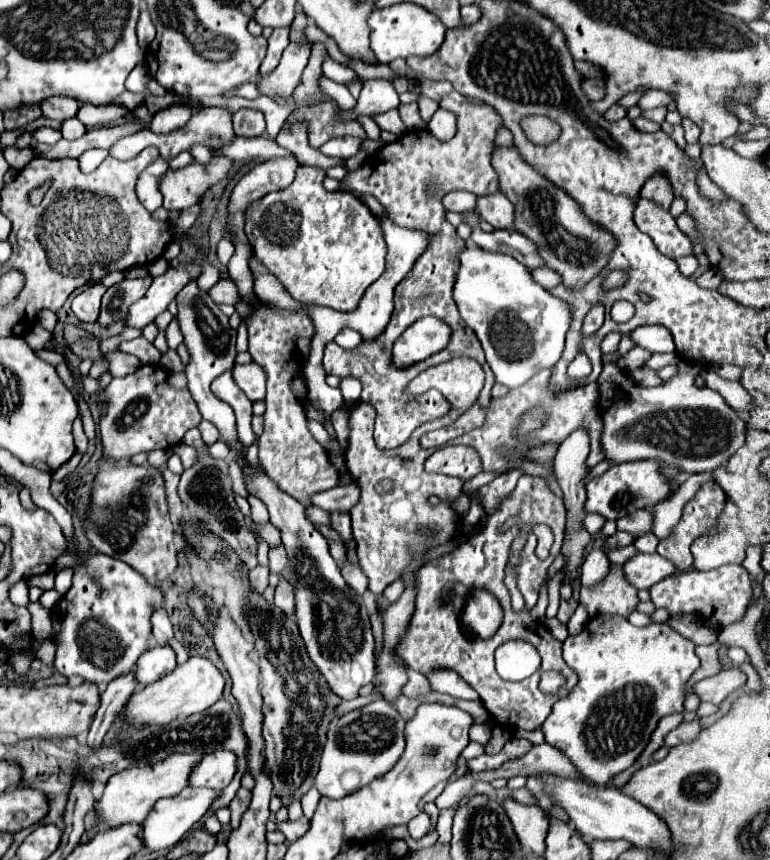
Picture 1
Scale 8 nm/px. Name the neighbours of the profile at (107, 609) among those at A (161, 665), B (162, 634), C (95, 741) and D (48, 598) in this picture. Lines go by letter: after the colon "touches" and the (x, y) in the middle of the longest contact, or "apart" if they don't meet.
A: touches (139, 657)
B: touches (151, 618)
C: touches (119, 675)
D: touches (57, 603)

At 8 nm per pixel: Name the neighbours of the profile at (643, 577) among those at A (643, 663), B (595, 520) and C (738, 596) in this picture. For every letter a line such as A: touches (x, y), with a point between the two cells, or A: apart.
A: apart
B: apart
C: touches (662, 579)

